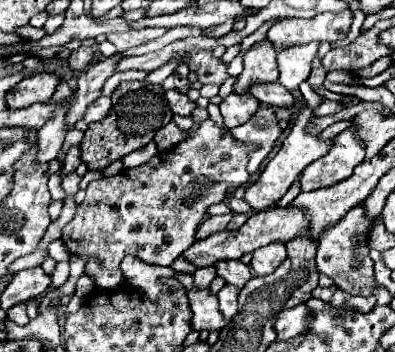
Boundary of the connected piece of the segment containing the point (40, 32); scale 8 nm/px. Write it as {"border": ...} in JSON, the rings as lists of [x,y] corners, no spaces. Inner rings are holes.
{"border":[[[20,26],[20,28],[16,28],[16,34],[22,36],[22,38],[28,38],[28,40],[40,40],[46,32],[44,32],[44,28],[34,28],[34,26],[24,28],[24,26]]]}

